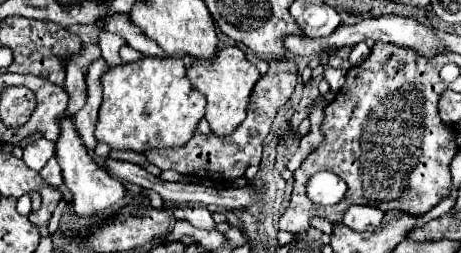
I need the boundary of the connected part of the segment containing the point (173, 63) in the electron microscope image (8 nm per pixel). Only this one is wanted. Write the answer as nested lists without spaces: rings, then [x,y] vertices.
[[[141,58],[133,64],[119,64],[101,76],[103,84],[103,104],[99,108],[99,122],[95,128],[95,138],[109,144],[113,150],[133,150],[149,152],[155,148],[185,146],[195,134],[199,122],[205,116],[205,96],[195,90],[187,78],[187,68],[181,58]]]

